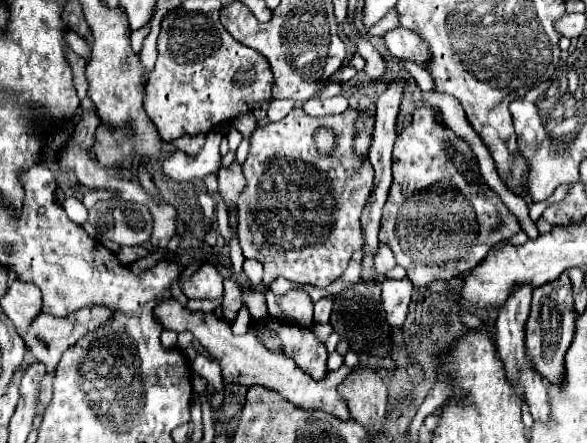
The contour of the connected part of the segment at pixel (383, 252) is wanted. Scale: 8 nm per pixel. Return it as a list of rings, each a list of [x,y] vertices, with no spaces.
[[[380,245],[380,247],[378,247],[378,255],[376,255],[376,259],[374,259],[374,269],[376,269],[376,273],[384,275],[386,271],[390,271],[390,269],[394,269],[394,267],[396,267],[396,259],[394,259],[394,255],[392,255],[392,249],[386,247],[386,245]]]

